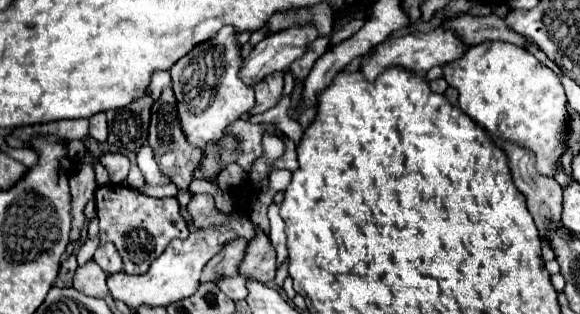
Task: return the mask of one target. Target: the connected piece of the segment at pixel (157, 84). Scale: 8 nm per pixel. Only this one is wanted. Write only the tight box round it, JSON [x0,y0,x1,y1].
[148,72,170,100]

